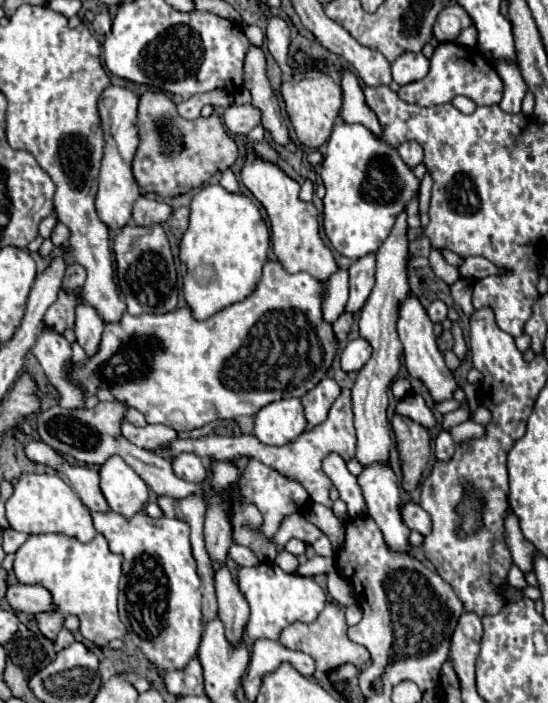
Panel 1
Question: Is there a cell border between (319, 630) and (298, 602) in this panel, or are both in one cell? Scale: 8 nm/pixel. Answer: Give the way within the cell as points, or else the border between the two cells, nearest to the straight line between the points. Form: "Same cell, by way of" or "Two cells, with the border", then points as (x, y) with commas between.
Two cells, with the border (279, 642), (281, 632), (292, 623), (313, 623), (324, 610), (327, 602)

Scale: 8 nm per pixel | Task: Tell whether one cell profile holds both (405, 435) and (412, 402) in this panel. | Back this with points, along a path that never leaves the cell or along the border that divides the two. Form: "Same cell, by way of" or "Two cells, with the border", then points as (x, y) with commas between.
Two cells, with the border (396, 414), (403, 415), (404, 417), (409, 417), (410, 419), (412, 419), (412, 421), (420, 423), (422, 427), (425, 427), (427, 430), (432, 432)

